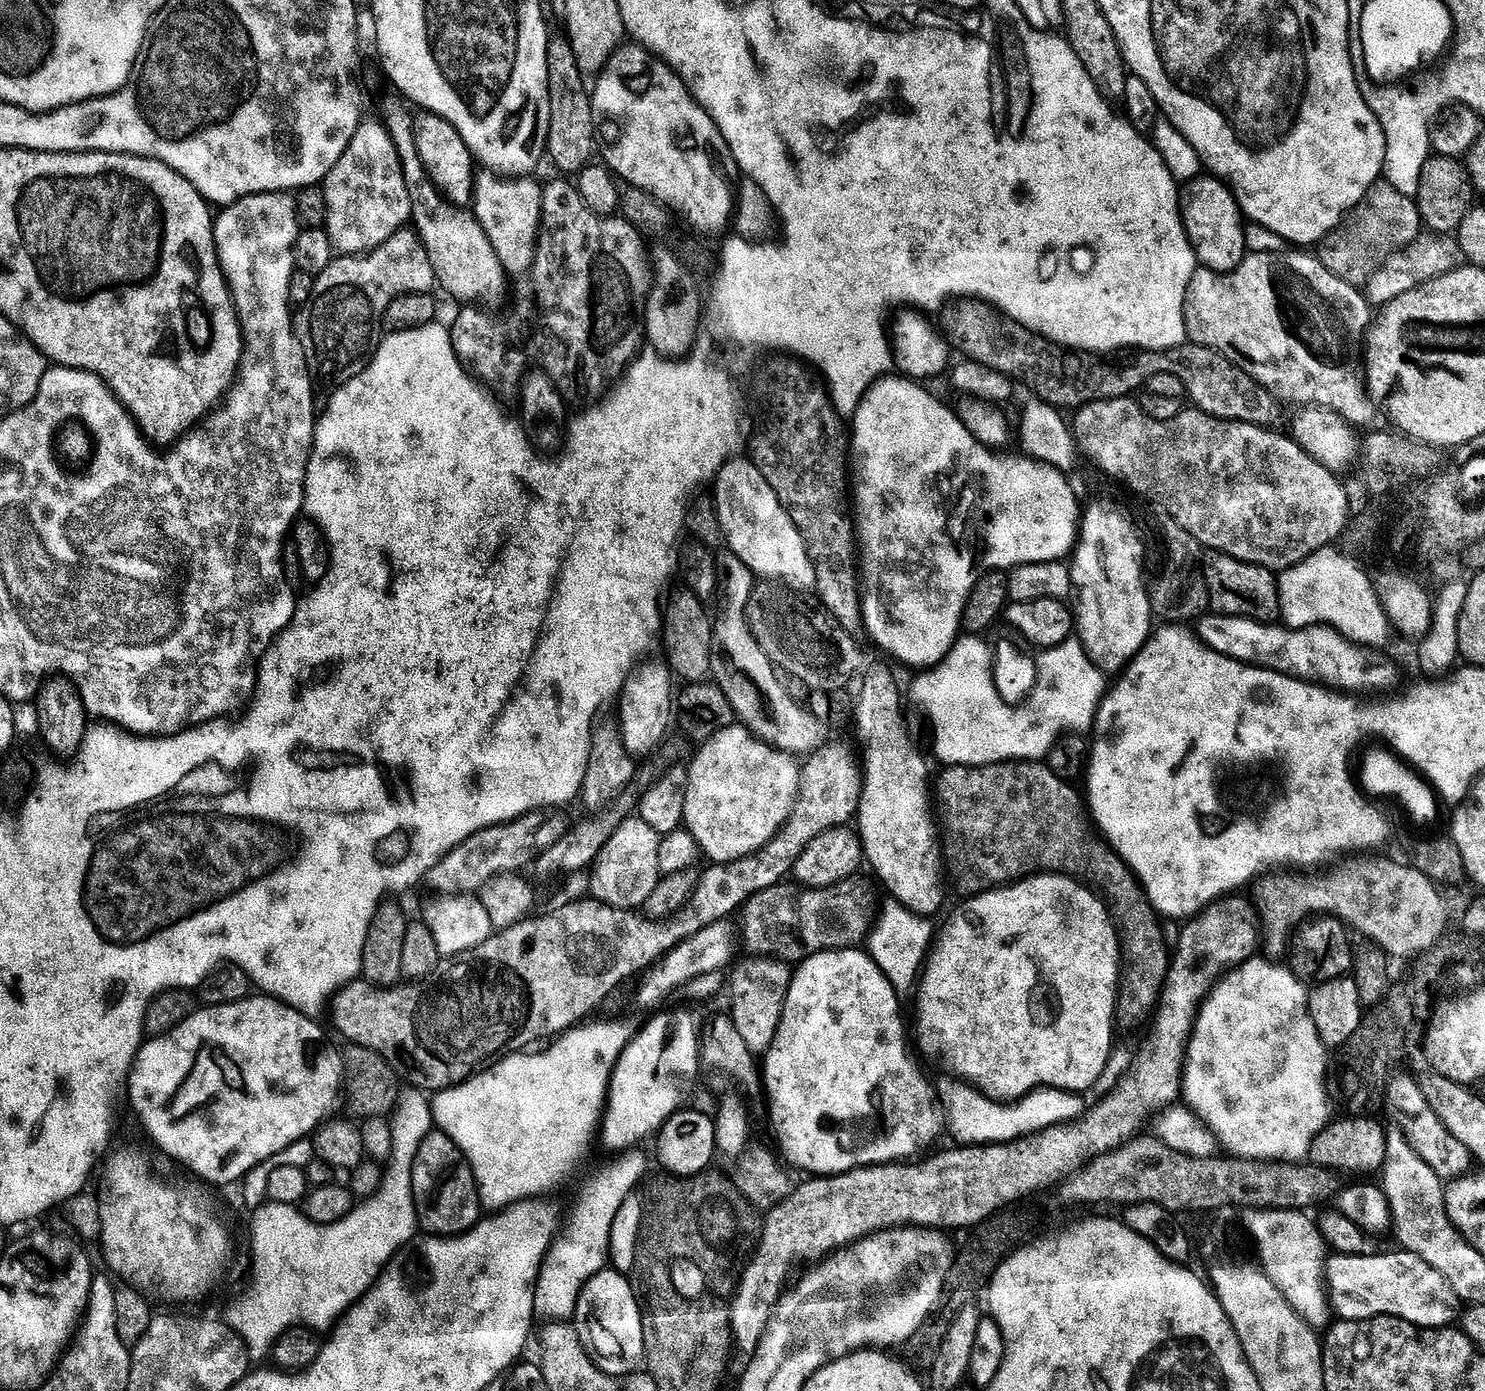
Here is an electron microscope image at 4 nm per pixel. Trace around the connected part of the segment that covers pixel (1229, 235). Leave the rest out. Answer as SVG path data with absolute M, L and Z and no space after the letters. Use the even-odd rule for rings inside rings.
M1207 178L1208 180L1192 180L1183 185L1179 193L1180 220L1184 224L1184 232L1192 251L1196 253L1197 261L1207 271L1223 274L1234 271L1246 255L1244 248L1245 217L1236 205L1232 190L1223 180Z

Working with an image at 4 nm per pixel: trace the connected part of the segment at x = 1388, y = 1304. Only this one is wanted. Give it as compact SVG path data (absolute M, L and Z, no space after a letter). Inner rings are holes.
M1403 1250L1395 1251L1388 1252L1385 1256L1344 1255L1344 1264L1340 1264L1340 1276L1344 1276L1344 1288L1340 1288L1340 1292L1344 1292L1344 1300L1348 1300L1348 1292L1352 1292L1352 1300L1356 1300L1356 1296L1364 1300L1368 1292L1376 1292L1376 1312L1400 1312L1400 1322L1413 1329L1422 1330L1425 1324L1439 1324L1441 1328L1455 1325L1458 1320L1458 1299L1444 1277L1414 1254ZM1420 1312L1424 1312L1424 1320L1416 1320Z

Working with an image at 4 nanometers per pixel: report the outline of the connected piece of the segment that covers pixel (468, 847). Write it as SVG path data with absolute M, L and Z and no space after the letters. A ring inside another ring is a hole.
M560 810L528 812L508 824L495 824L481 832L473 831L471 836L466 837L455 850L442 857L428 871L426 884L436 894L476 894L484 883L495 876L523 873L523 868L532 868L540 856L566 835L570 820L564 814Z

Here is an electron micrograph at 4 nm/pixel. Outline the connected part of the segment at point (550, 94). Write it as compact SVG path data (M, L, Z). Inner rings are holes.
M565 35L553 40L552 45L545 49L547 72L547 102L546 102L546 127L548 129L545 140L547 159L550 158L555 168L566 176L579 173L588 163L592 150L592 138L596 136L594 116L589 105L572 90L579 80L580 75L576 69L576 59L573 50Z

